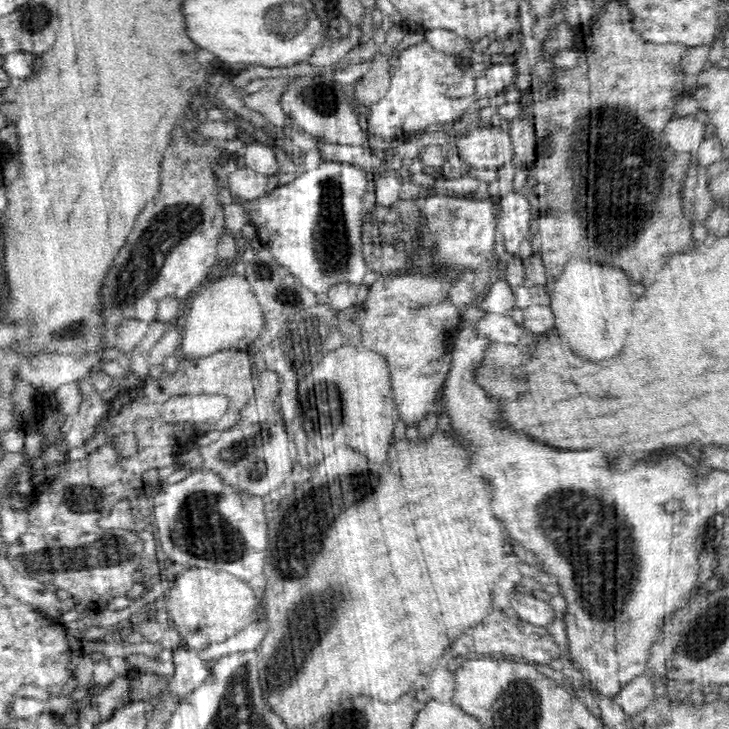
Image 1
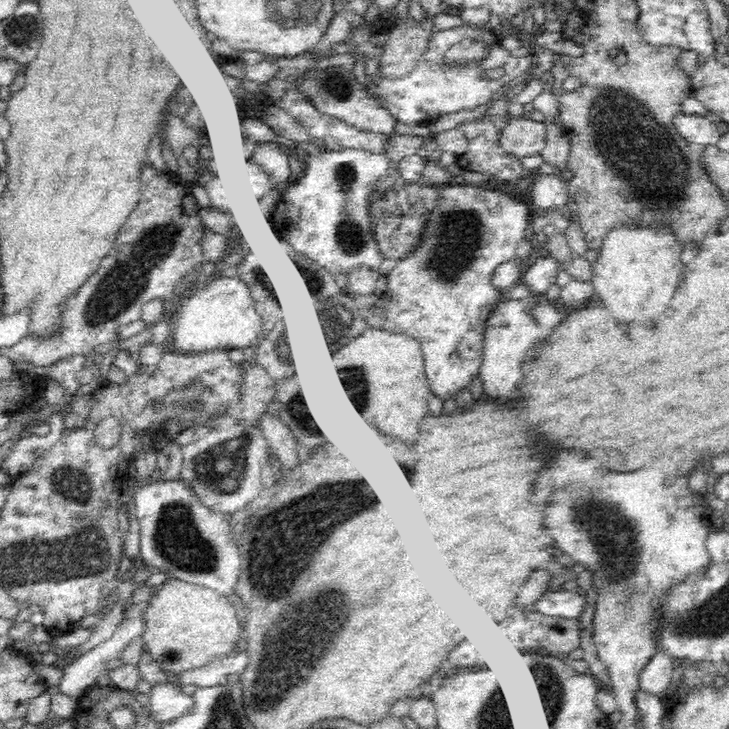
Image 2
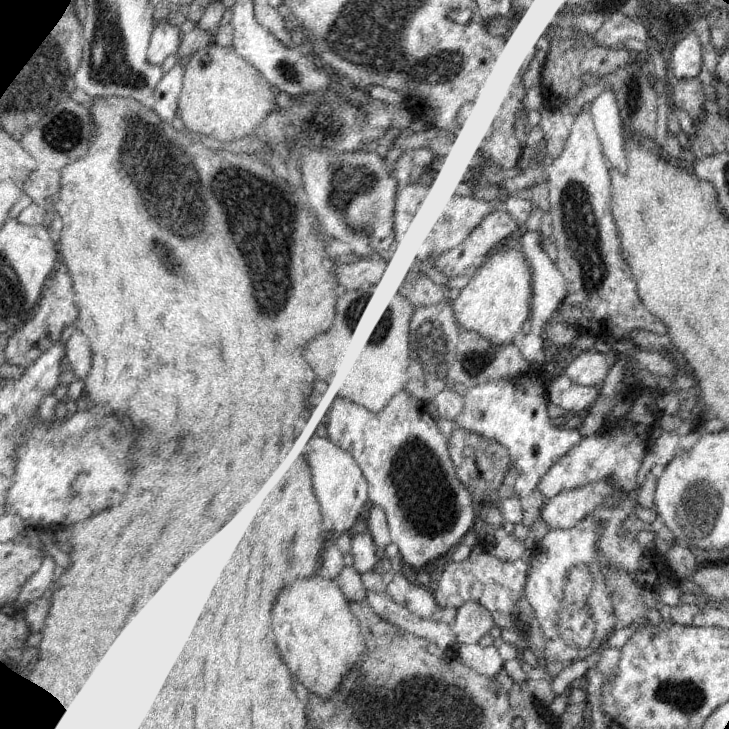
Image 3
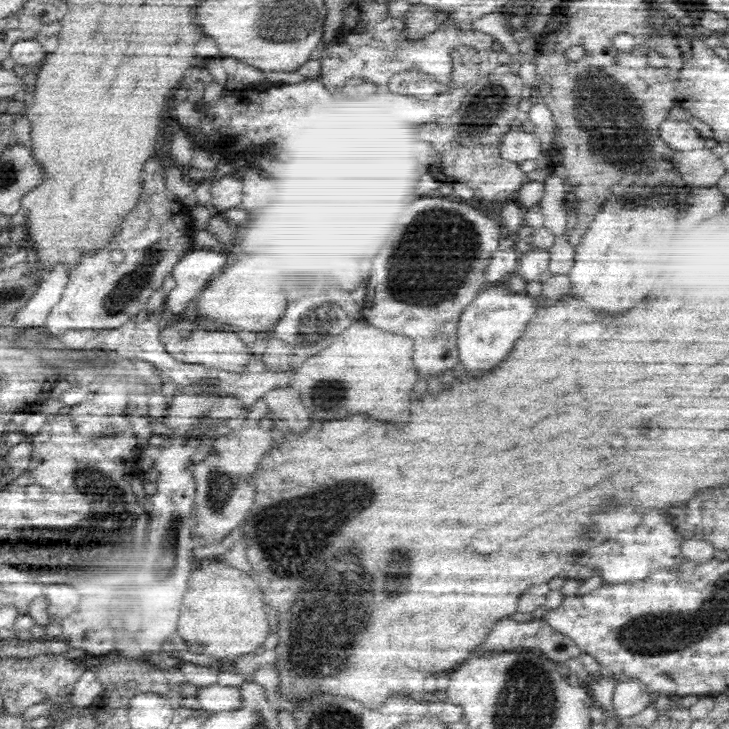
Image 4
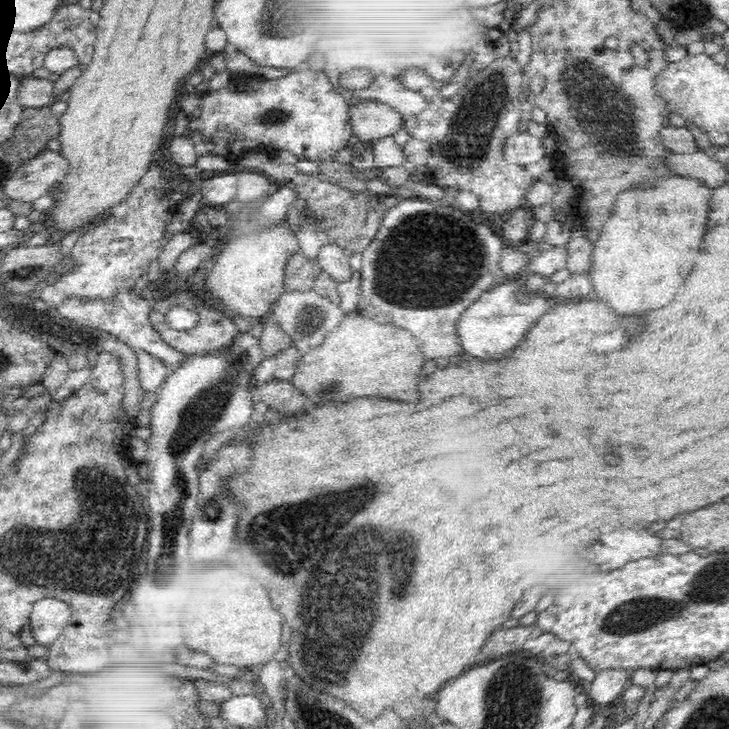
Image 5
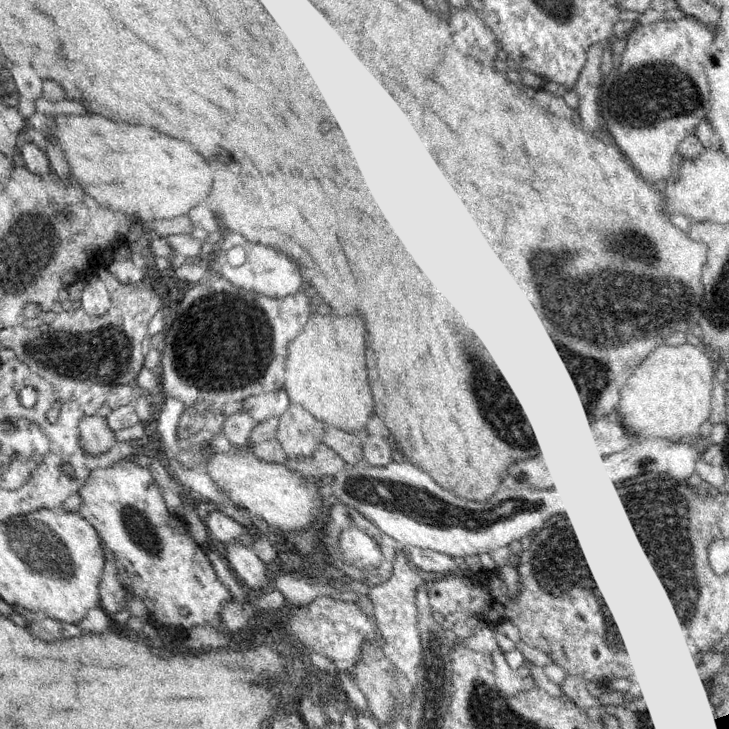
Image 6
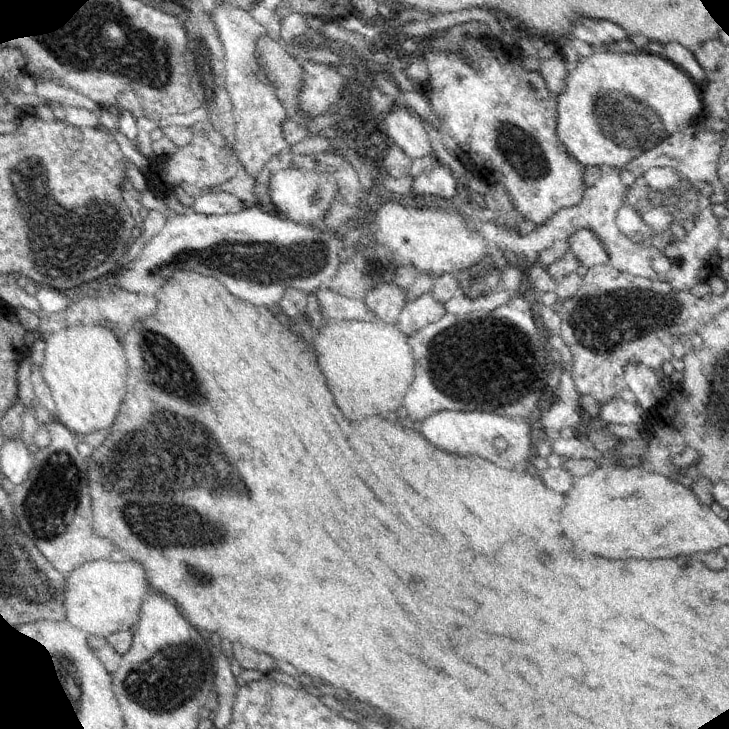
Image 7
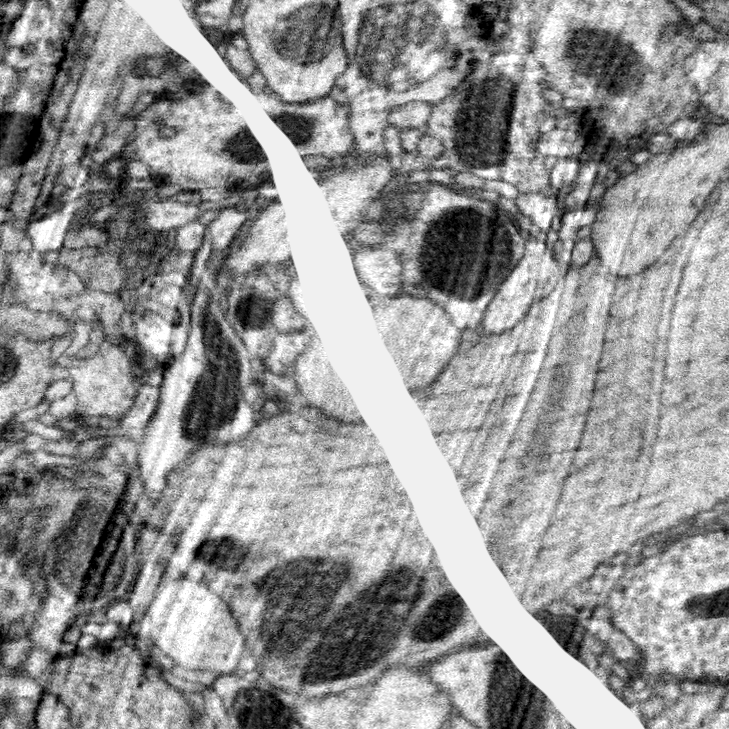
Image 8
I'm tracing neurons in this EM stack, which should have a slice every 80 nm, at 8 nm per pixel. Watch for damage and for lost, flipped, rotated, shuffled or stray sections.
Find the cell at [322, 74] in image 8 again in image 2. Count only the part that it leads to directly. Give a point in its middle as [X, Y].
[279, 7]

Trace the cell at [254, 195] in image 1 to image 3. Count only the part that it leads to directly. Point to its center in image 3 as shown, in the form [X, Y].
[587, 368]

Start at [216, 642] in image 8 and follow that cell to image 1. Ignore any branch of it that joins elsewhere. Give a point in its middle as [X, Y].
[209, 606]

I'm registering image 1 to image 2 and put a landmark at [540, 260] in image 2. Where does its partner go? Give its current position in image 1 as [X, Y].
[502, 276]

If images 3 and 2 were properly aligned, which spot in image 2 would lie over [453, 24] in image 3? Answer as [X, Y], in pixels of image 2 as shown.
[35, 502]

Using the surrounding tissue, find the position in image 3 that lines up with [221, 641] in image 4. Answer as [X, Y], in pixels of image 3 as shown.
[196, 83]

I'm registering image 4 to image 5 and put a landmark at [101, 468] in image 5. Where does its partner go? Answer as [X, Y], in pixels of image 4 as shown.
[104, 473]

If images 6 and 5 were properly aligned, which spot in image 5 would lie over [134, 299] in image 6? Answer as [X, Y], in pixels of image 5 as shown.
[512, 188]

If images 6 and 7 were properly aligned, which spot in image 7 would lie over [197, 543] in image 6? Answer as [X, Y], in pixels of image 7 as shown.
[469, 152]

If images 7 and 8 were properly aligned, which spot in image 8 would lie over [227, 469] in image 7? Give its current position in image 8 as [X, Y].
[343, 557]

